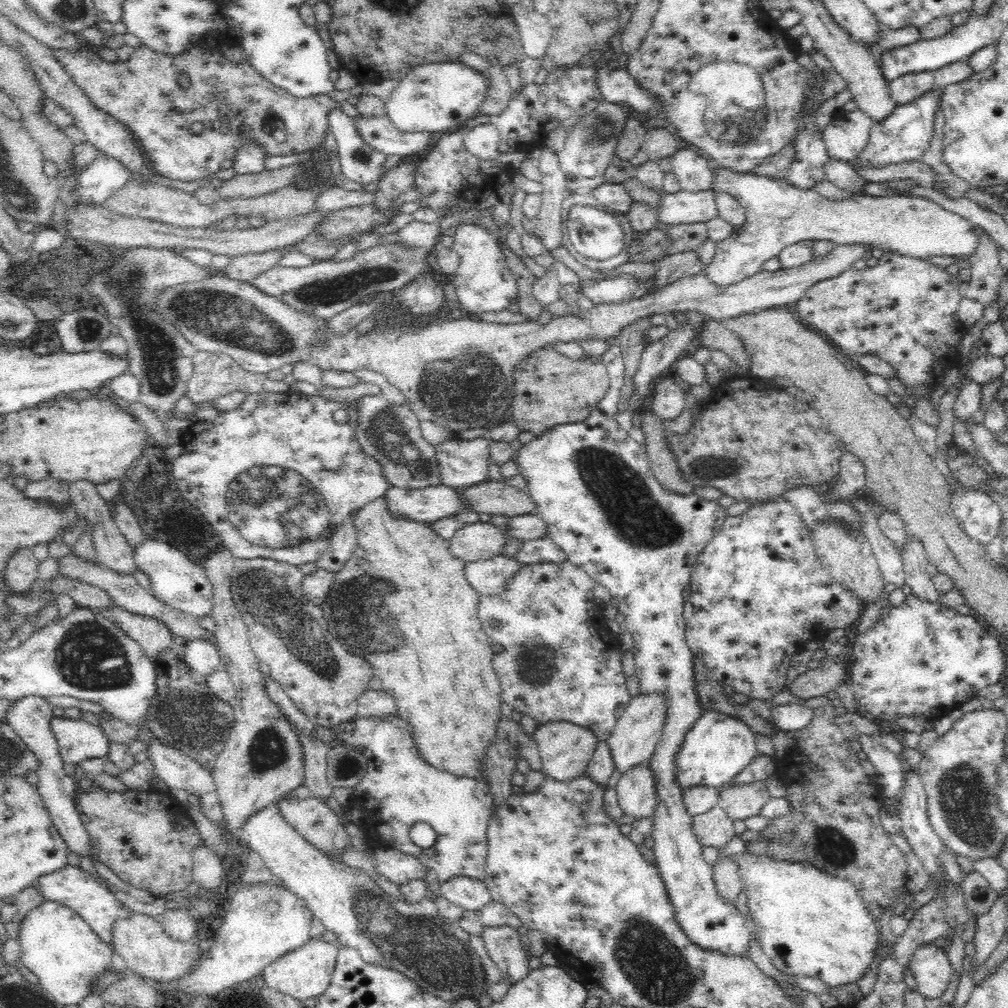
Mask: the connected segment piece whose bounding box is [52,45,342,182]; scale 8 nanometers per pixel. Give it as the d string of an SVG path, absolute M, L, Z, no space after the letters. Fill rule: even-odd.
M141 45L134 49L128 61L104 62L94 48L84 47L78 52L52 50L53 56L92 104L126 125L140 144L150 167L170 179L182 182L200 179L218 181L224 176L220 164L236 156L236 152L242 148L242 136L246 135L258 142L268 157L321 149L327 130L330 130L327 114L335 108L341 109L342 103L334 103L326 95L296 98L283 88L266 82L262 76L254 72L250 64L235 64L226 60L222 54L217 54L217 48L210 51L194 45L181 53L172 56ZM180 72L190 76L190 87L180 87ZM193 122L200 122L200 126L204 126L200 134L191 131L190 126Z

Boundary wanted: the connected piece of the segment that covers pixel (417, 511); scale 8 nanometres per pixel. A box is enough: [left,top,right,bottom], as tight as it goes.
[382,485,468,523]

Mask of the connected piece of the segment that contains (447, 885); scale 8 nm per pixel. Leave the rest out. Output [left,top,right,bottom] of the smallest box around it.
[440,876,493,912]

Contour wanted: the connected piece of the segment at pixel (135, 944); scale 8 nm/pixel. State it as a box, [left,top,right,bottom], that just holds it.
[114,913,203,983]

